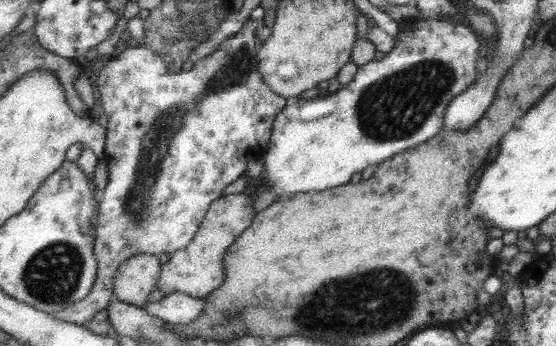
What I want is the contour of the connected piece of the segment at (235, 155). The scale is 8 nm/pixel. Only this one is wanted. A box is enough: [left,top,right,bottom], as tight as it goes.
[51,19,290,326]

